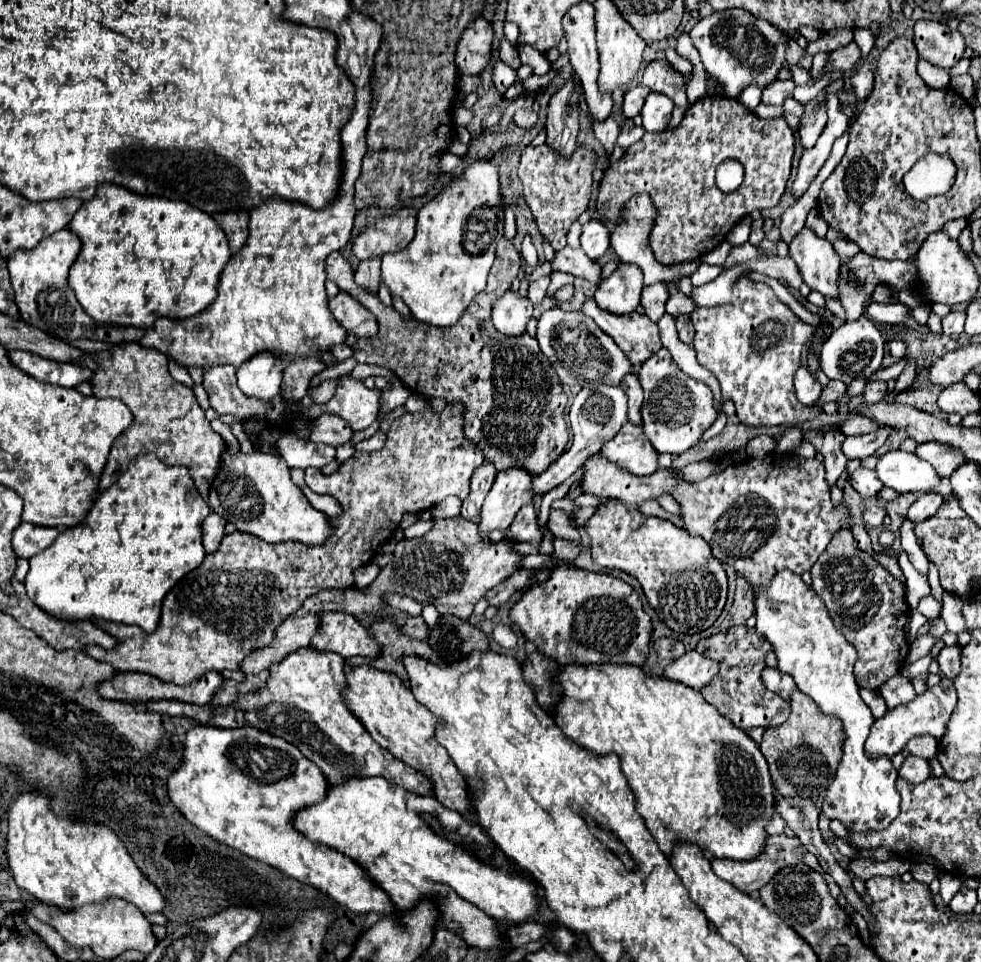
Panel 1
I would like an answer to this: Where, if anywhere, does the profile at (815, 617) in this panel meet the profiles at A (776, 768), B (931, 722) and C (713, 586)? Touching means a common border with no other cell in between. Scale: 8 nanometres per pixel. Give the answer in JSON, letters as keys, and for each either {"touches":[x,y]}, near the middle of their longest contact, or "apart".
{"A":{"touches":[841,726]},"B":{"touches":[870,728]},"C":"apart"}

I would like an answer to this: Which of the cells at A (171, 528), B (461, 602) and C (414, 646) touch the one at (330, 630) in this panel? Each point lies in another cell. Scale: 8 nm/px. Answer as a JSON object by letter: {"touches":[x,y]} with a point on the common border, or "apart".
{"A":"apart","B":{"touches":[330,611]},"C":{"touches":[367,657]}}

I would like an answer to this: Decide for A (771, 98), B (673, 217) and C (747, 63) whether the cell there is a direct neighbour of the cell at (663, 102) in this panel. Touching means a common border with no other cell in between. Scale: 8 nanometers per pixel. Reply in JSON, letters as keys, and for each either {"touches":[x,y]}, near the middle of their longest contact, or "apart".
{"A":"apart","B":{"touches":[655,131]},"C":"apart"}

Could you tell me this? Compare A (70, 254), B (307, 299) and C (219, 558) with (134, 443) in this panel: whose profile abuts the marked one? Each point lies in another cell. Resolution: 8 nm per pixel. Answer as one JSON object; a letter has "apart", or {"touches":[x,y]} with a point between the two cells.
{"A":{"touches":[127,342]},"B":{"touches":[153,348]},"C":"apart"}

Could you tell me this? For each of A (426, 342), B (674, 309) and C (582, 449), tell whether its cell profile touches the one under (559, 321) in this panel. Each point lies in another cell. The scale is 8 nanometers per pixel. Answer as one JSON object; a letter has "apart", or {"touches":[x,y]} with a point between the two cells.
{"A":{"touches":[548,360]},"B":"apart","C":{"touches":[601,384]}}

